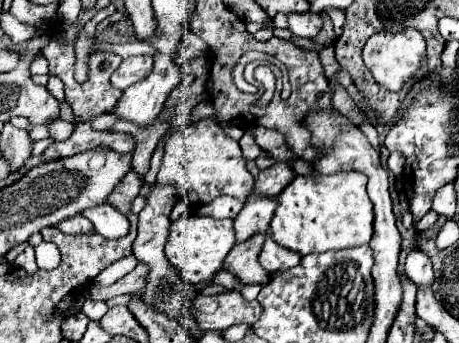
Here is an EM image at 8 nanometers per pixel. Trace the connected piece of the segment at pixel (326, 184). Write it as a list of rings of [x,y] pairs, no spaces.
[[[339,172],[331,176],[297,176],[281,194],[279,206],[269,226],[271,238],[301,256],[369,244],[373,236],[373,204],[367,196],[367,178],[359,172]]]

